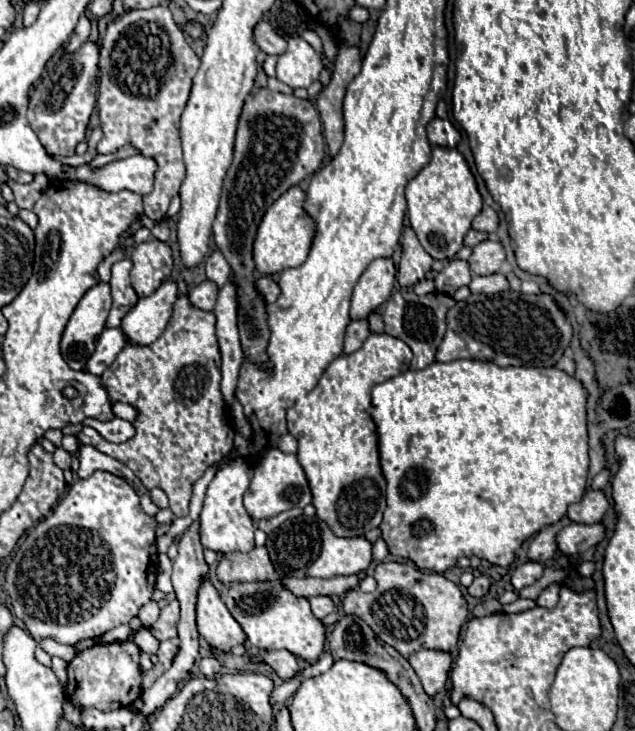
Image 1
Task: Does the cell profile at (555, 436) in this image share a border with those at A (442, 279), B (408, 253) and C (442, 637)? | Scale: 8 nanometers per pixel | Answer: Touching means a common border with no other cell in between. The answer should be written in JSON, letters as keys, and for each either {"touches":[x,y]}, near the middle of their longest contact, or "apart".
{"A":"apart","B":"apart","C":{"touches":[426,570]}}

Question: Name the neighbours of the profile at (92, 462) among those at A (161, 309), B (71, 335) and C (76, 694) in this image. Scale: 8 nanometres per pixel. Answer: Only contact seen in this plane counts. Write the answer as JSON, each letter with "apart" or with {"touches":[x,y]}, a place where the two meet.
{"A":"apart","B":"apart","C":"apart"}

